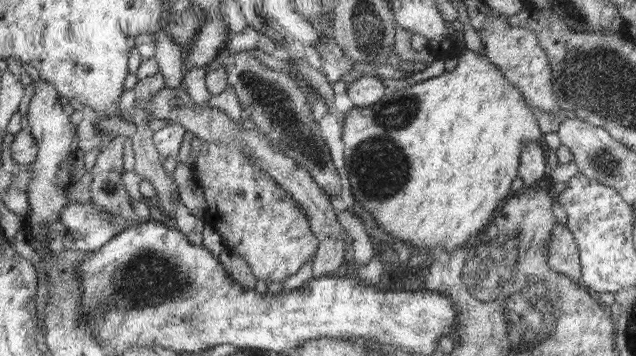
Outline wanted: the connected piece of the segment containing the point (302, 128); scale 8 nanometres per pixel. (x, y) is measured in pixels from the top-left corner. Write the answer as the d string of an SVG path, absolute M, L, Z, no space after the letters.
M250 49L232 54L225 52L220 62L226 68L228 84L238 95L241 108L250 108L250 119L264 131L273 147L306 168L330 197L340 194L342 183L338 171L334 169L330 153L320 139L320 129L314 121L306 93L298 86L296 79L291 78L287 71L272 70L262 65L258 59L254 59Z

